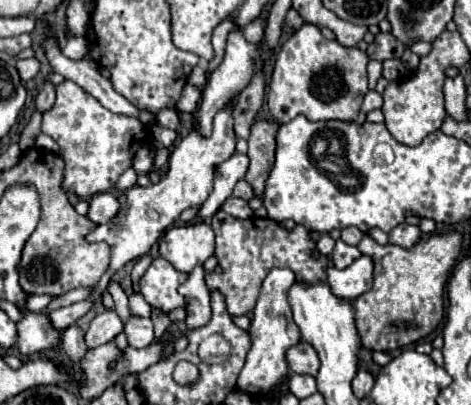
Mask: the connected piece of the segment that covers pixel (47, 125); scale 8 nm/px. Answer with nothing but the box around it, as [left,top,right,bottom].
[41,80,149,200]

